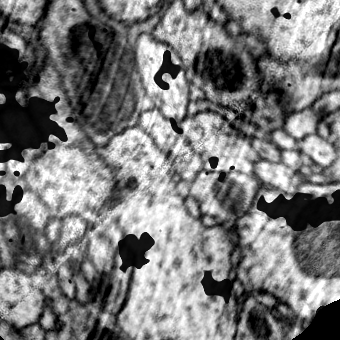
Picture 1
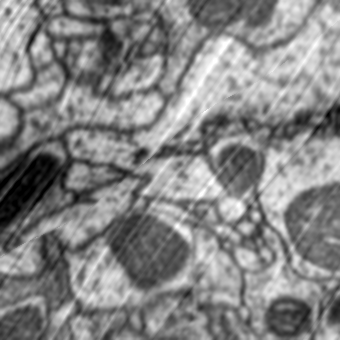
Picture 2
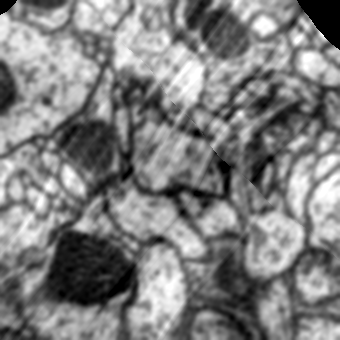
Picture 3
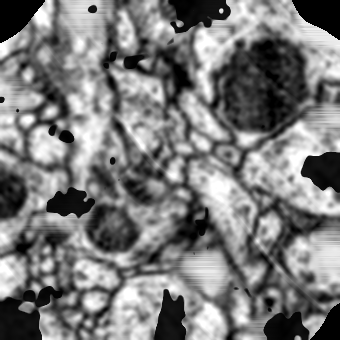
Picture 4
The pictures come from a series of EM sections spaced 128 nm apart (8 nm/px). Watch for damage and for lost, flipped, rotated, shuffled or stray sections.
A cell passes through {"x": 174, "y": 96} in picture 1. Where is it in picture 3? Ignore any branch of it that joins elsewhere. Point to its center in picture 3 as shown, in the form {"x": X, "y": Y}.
{"x": 153, "y": 315}

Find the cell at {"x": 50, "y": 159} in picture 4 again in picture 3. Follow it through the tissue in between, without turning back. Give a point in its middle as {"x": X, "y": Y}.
{"x": 211, "y": 129}

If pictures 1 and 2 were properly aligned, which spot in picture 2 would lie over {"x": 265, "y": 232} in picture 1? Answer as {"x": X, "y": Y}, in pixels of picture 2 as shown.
{"x": 290, "y": 168}

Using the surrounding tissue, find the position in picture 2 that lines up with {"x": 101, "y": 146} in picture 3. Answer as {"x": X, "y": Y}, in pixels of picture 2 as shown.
{"x": 223, "y": 161}

